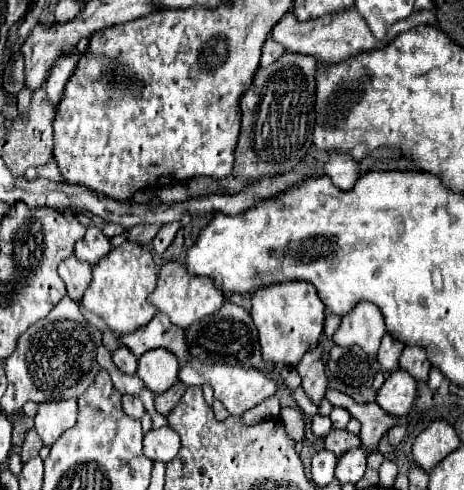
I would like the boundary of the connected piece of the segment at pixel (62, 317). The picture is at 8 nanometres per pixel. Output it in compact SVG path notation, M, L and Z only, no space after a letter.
M63 297L47 317L31 325L19 337L15 351L5 359L7 391L1 399L3 411L13 415L15 411L21 411L23 403L29 399L35 403L71 397L77 399L93 383L101 367L107 371L117 369L111 361L109 349L103 345L101 331L83 317L75 301Z

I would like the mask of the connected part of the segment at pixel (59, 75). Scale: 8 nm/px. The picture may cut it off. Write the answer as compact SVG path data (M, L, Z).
M71 51L71 53L65 53L57 59L55 67L51 69L51 75L47 77L47 83L45 83L45 89L47 89L47 97L51 101L59 101L61 95L63 95L63 87L71 75L71 71L75 69L77 65L77 51Z

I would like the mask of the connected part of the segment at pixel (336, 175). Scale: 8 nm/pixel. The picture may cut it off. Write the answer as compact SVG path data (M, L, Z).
M337 151L329 153L329 159L325 163L325 173L343 191L349 191L361 177L359 161L355 161L349 153L337 153Z

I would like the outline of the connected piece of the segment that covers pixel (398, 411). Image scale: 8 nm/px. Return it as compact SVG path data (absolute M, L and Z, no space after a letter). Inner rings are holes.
M393 371L377 393L377 403L391 415L407 415L417 397L417 381L407 371Z

